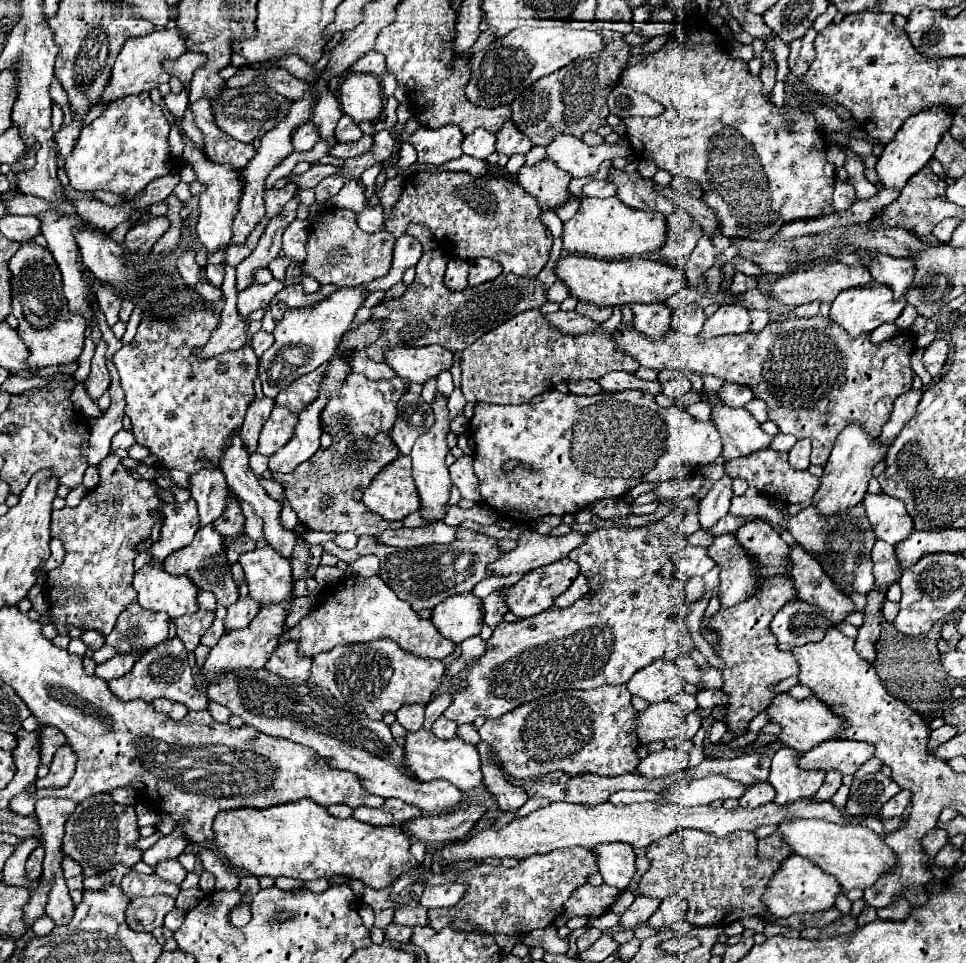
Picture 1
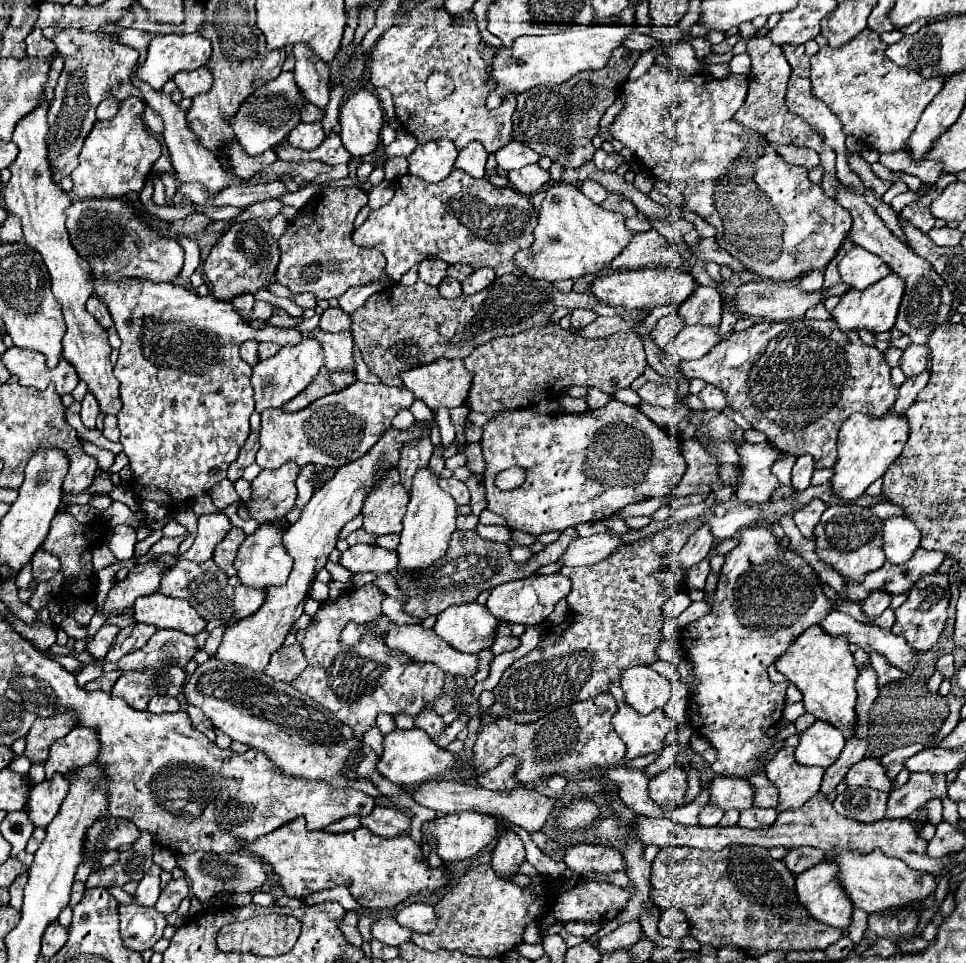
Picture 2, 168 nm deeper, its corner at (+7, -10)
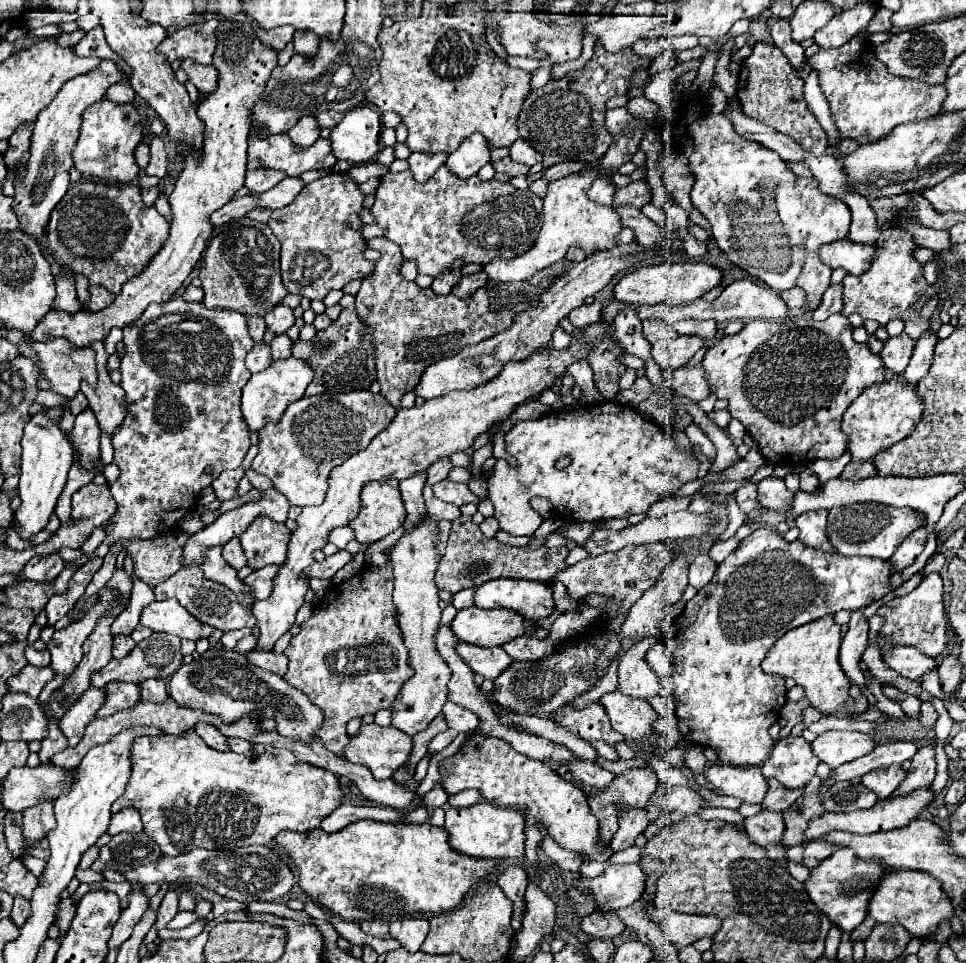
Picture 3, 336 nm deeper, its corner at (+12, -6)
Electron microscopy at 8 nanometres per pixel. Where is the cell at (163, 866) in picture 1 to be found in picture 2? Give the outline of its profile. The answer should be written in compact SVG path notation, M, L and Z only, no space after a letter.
M173 879L163 891L161 891L161 897L159 901L155 903L155 909L161 913L161 915L169 915L173 911L177 911L179 903L189 895L189 885L185 879Z

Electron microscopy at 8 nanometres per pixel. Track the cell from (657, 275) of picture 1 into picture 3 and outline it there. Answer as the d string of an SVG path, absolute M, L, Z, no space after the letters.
M656 263L656 265L648 265L642 267L638 271L626 273L616 285L614 285L614 299L622 301L622 303L630 303L630 305L654 305L654 303L670 303L670 305L682 305L682 303L690 303L698 297L702 297L708 289L720 285L722 273L708 265L708 263Z

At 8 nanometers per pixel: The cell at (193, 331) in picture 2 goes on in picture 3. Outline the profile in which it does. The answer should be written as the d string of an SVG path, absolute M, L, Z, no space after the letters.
M174 293L168 301L164 303L150 303L146 307L146 311L128 327L122 327L124 333L124 355L120 357L120 371L122 371L122 381L120 387L126 391L126 399L124 399L124 409L126 409L126 419L122 421L120 427L116 427L114 435L112 435L112 447L114 447L114 463L120 467L120 477L116 479L116 483L110 485L110 491L118 503L116 513L108 519L108 523L104 525L106 531L106 539L96 547L94 557L106 557L112 543L116 543L118 539L152 539L160 533L168 533L174 531L178 521L190 513L196 507L196 499L198 493L212 485L212 481L224 471L224 469L236 469L244 457L246 451L250 447L250 439L248 439L248 425L244 421L242 409L240 409L240 391L246 383L246 379L250 379L250 371L244 365L244 357L246 351L250 351L250 347L254 345L254 339L248 333L246 327L246 319L244 315L238 315L238 311L230 311L230 309L208 309L204 303L188 303L182 299L182 295Z

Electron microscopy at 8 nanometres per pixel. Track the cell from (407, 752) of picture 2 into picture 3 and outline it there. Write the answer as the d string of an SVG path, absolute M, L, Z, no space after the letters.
M372 723L372 725L362 725L360 733L350 739L350 743L344 751L344 759L348 759L350 763L366 765L376 779L390 779L390 777L394 777L394 773L400 767L404 767L408 763L410 751L412 751L412 737L408 733L404 733L392 725L380 727L380 725Z

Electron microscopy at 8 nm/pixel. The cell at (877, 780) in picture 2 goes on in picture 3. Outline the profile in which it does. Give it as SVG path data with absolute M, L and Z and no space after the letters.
M888 767L888 769L874 769L866 773L860 781L868 789L872 789L878 795L878 799L888 799L890 793L900 785L904 775L906 773L902 767Z

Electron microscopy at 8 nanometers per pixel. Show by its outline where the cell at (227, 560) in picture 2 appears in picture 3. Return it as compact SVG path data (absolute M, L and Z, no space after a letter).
M230 539L224 549L222 549L222 557L226 559L228 565L232 565L234 569L242 569L246 565L246 559L242 555L242 547L240 547L240 541L238 539Z

